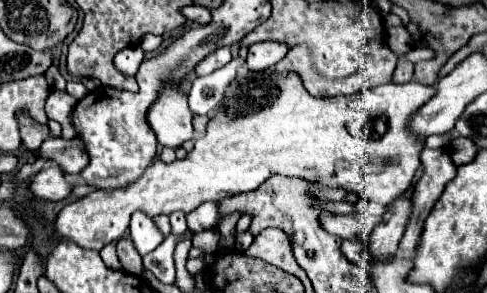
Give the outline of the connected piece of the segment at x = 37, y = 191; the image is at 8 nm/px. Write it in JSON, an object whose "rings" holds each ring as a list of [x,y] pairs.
{"rings":[[[59,167],[41,169],[31,181],[31,193],[39,199],[47,201],[61,201],[67,199],[73,191],[73,185],[65,179],[65,173]]]}

